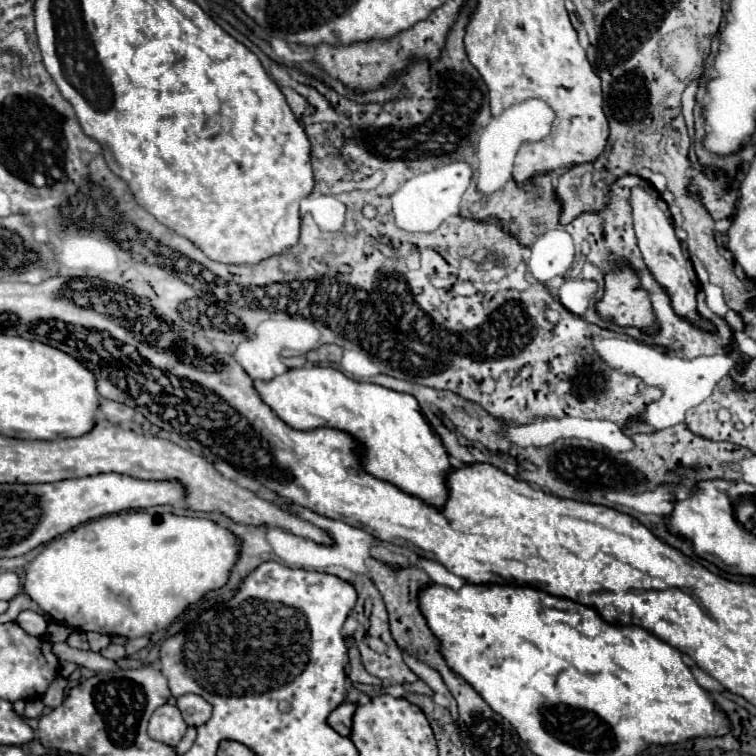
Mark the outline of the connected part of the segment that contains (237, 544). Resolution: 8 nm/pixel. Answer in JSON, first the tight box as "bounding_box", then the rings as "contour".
{"bounding_box":[27,510,241,638],"contour":[[[133,510],[133,512],[119,512],[119,514],[111,514],[111,516],[103,516],[97,520],[89,520],[81,526],[77,526],[71,532],[65,532],[63,536],[51,540],[49,544],[43,546],[43,550],[39,552],[39,556],[29,564],[27,568],[27,594],[59,624],[69,624],[75,630],[81,632],[99,632],[99,634],[107,634],[107,636],[127,636],[127,638],[139,638],[139,636],[147,636],[153,634],[157,630],[165,630],[169,628],[175,618],[191,604],[199,602],[209,590],[217,590],[223,588],[229,580],[229,574],[235,566],[235,562],[239,560],[239,550],[241,550],[241,540],[231,532],[221,528],[219,524],[215,524],[213,520],[207,518],[191,518],[191,516],[175,516],[175,514],[149,514],[143,510]]]}

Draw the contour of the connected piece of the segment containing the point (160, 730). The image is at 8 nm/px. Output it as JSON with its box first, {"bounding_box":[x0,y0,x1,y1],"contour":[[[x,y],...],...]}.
{"bounding_box":[147,706,187,744],"contour":[[[177,706],[157,708],[147,726],[147,734],[153,740],[167,742],[167,744],[177,744],[183,738],[185,730],[187,730],[187,726],[185,726],[185,720],[181,718]]]}

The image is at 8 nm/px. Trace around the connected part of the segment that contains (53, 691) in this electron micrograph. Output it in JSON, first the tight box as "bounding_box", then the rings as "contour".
{"bounding_box":[43,676,67,708],"contour":[[[57,676],[51,686],[47,688],[47,692],[43,694],[43,704],[49,706],[49,708],[55,708],[59,706],[59,702],[63,702],[63,696],[65,696],[65,688],[67,688],[67,680],[63,676]]]}

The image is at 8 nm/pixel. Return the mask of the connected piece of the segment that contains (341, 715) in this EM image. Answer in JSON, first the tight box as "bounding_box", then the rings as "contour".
{"bounding_box":[329,702,357,736],"contour":[[[343,702],[339,708],[335,708],[329,716],[329,726],[339,732],[341,736],[351,736],[351,724],[353,724],[353,714],[355,714],[357,704]]]}

